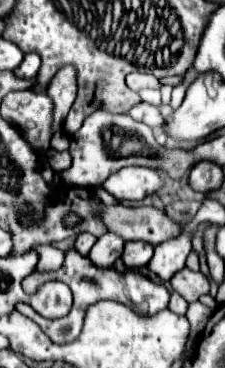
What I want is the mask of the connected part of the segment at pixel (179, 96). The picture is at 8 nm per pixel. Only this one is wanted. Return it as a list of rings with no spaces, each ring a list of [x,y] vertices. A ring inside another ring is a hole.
[[[186,75],[184,83],[180,83],[180,85],[176,85],[176,87],[174,87],[174,91],[172,91],[172,99],[170,99],[170,107],[172,107],[172,109],[176,109],[176,107],[182,103],[184,93],[186,93],[186,89],[188,89],[190,81],[192,81],[192,77],[188,77],[188,75]]]

